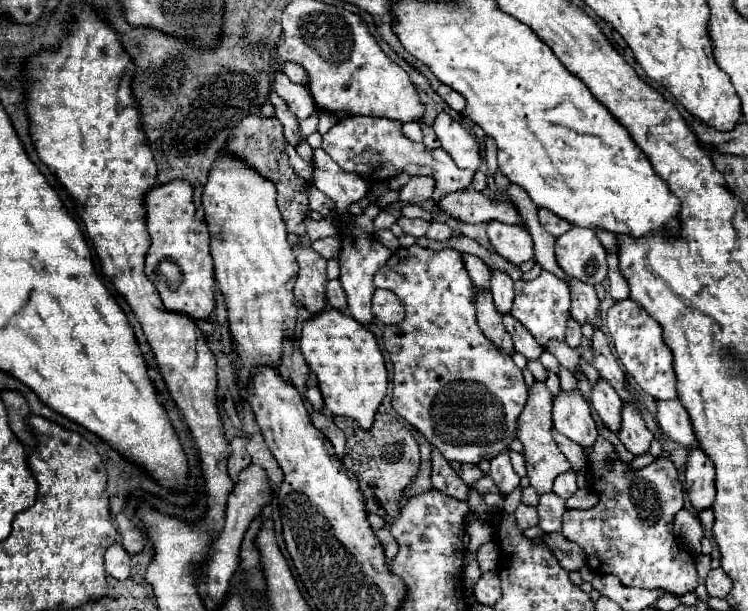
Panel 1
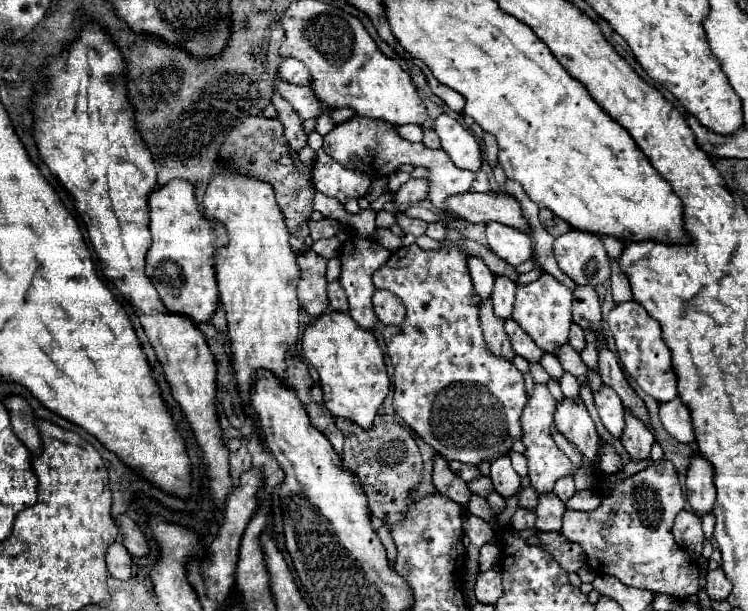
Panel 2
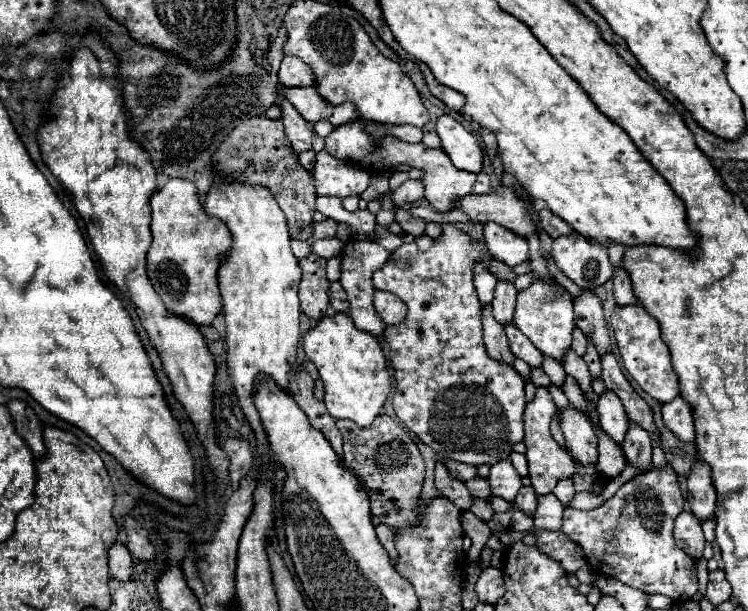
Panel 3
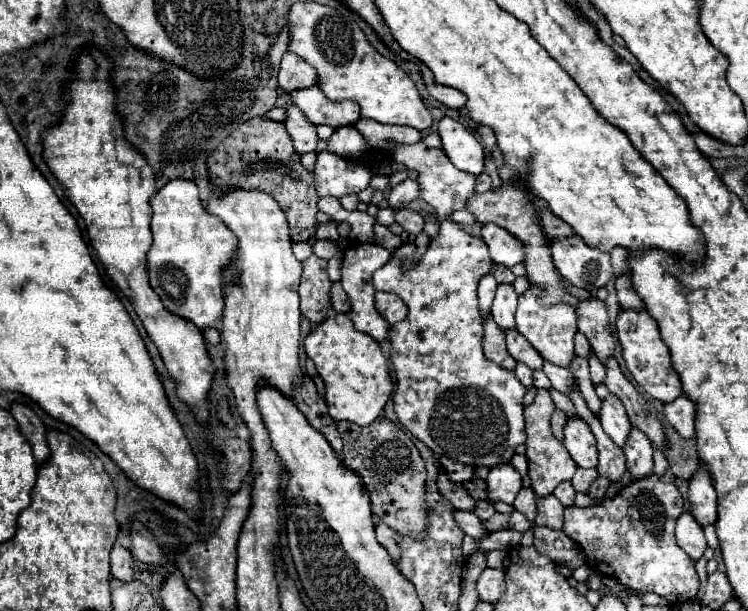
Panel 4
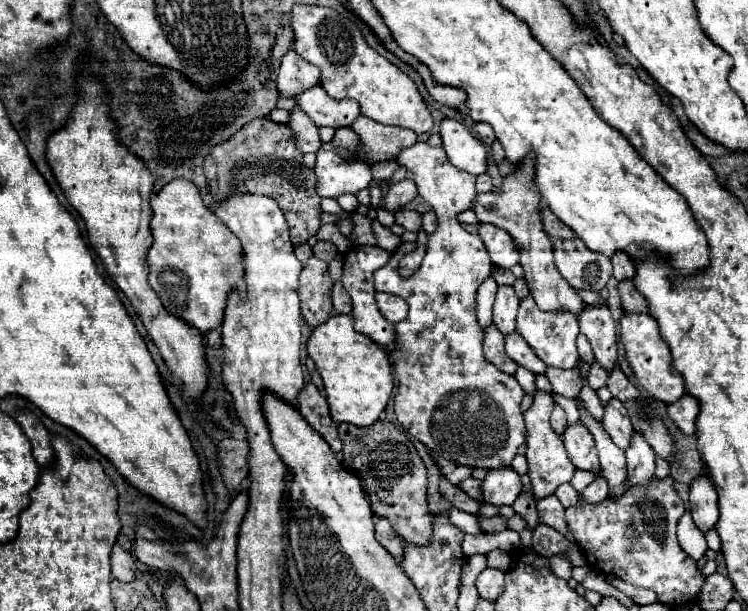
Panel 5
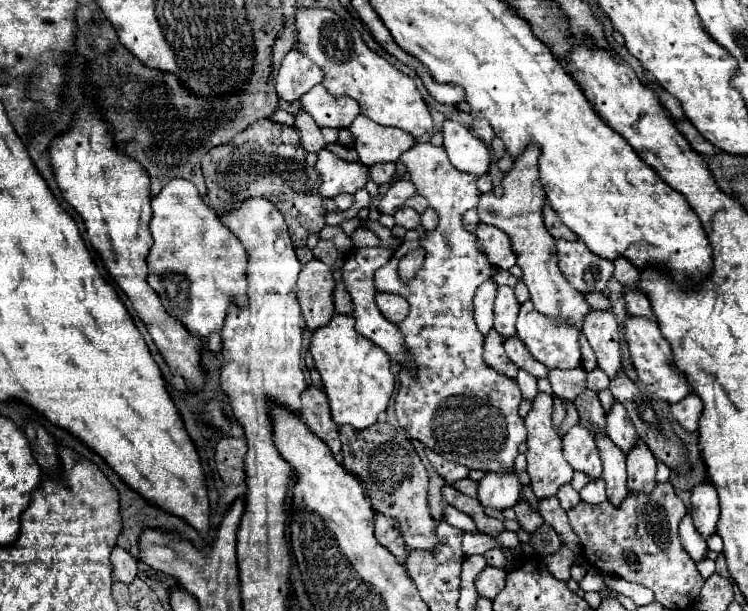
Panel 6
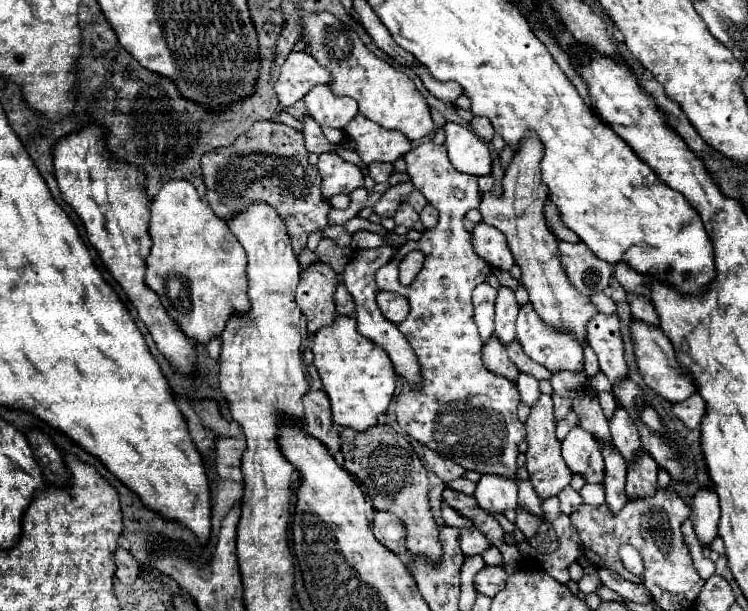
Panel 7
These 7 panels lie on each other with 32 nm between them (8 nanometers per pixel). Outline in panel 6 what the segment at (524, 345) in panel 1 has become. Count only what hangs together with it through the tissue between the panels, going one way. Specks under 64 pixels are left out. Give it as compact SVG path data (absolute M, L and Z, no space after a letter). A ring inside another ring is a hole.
M518 336L510 338L508 342L504 342L506 354L508 358L522 370L526 370L528 374L532 374L534 378L548 378L548 368L544 368L544 364L540 364L538 360L534 360L528 350L524 348L524 344L518 340Z

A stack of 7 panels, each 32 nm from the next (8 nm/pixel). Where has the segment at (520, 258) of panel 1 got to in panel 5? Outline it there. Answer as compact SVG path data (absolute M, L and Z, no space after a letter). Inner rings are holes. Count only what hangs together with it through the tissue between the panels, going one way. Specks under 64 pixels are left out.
M480 224L478 234L480 234L494 266L512 268L520 260L520 252L514 246L514 240L502 228L492 226L492 224Z

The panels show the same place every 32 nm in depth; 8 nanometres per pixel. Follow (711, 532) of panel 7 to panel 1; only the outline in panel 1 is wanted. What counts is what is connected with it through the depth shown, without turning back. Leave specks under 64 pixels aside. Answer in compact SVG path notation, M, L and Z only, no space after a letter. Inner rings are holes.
M694 448L688 456L686 464L686 492L692 502L692 506L700 512L706 508L712 508L716 488L714 488L714 464L708 460L708 456Z

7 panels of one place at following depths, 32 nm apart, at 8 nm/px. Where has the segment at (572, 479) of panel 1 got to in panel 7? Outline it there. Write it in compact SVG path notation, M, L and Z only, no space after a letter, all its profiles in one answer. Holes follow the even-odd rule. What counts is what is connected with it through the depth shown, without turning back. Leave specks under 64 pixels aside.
M566 486L558 494L558 498L560 498L560 512L564 512L564 514L574 514L584 504L582 496L576 490L572 490L572 486Z

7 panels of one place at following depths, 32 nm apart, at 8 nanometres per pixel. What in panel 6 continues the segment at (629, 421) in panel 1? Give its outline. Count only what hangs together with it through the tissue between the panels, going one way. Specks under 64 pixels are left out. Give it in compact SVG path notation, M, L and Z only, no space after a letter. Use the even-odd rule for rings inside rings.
M638 442L634 450L628 452L628 492L652 492L652 488L656 486L656 460L652 456L652 452Z

